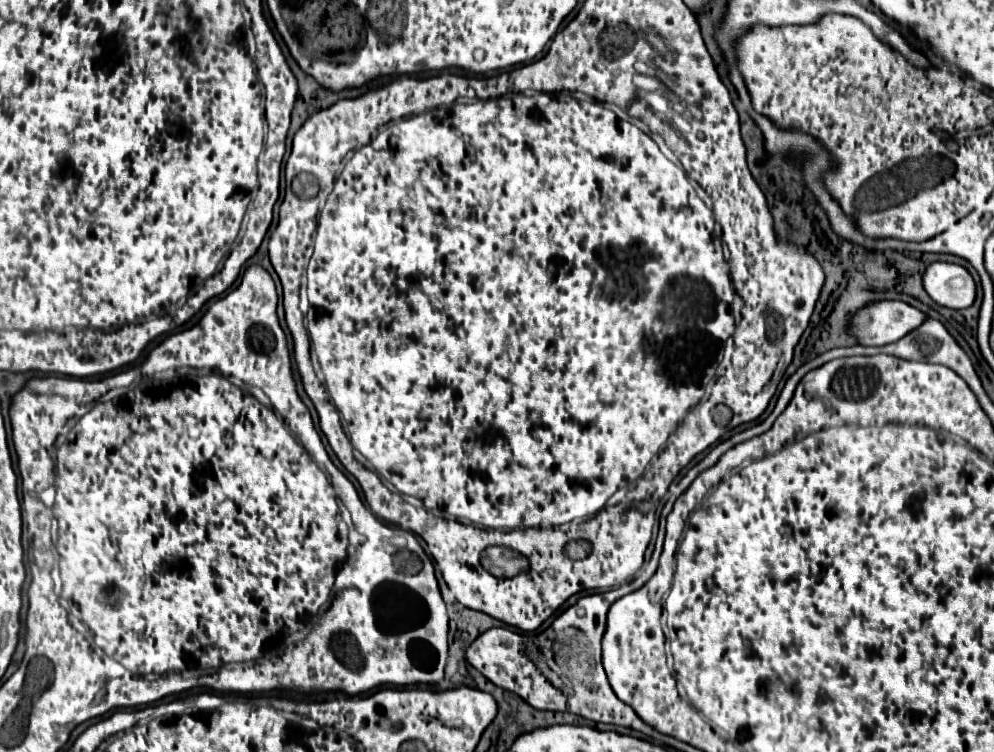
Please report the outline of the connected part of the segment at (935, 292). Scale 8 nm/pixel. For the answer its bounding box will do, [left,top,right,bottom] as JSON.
[922,262,976,310]

